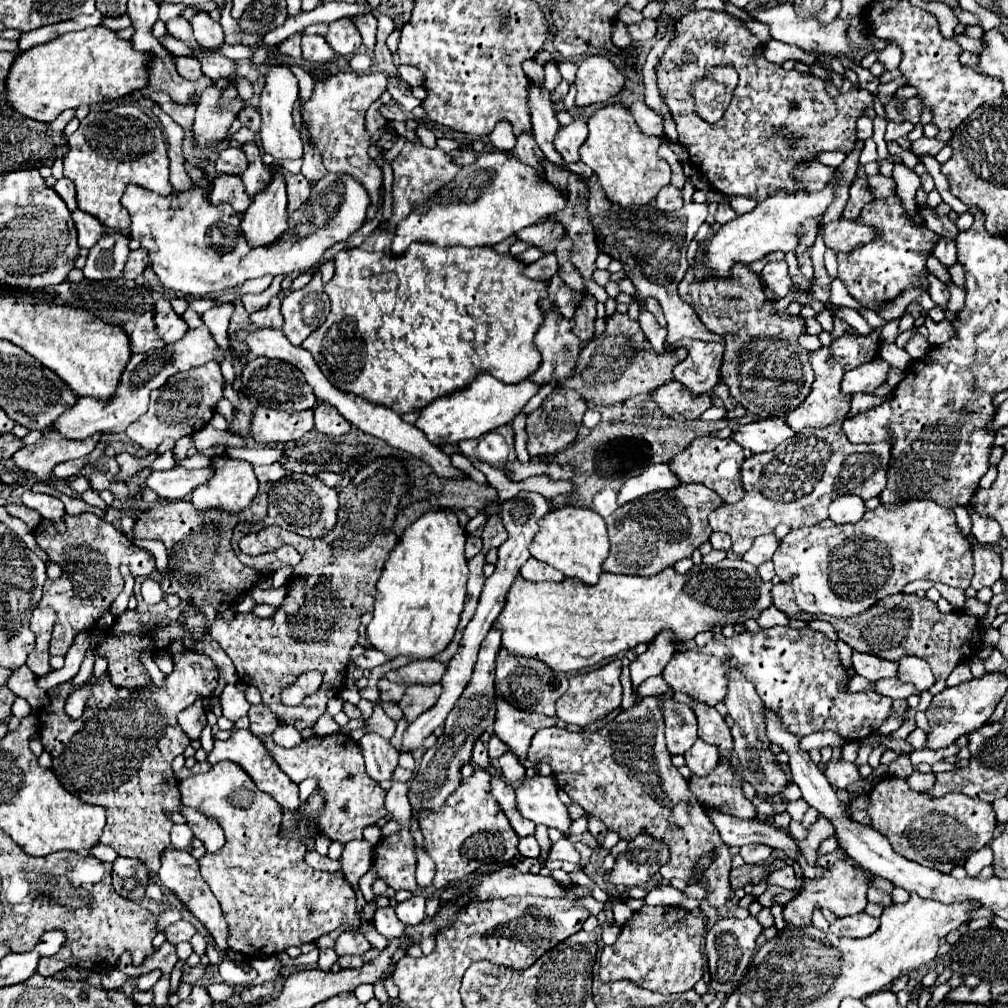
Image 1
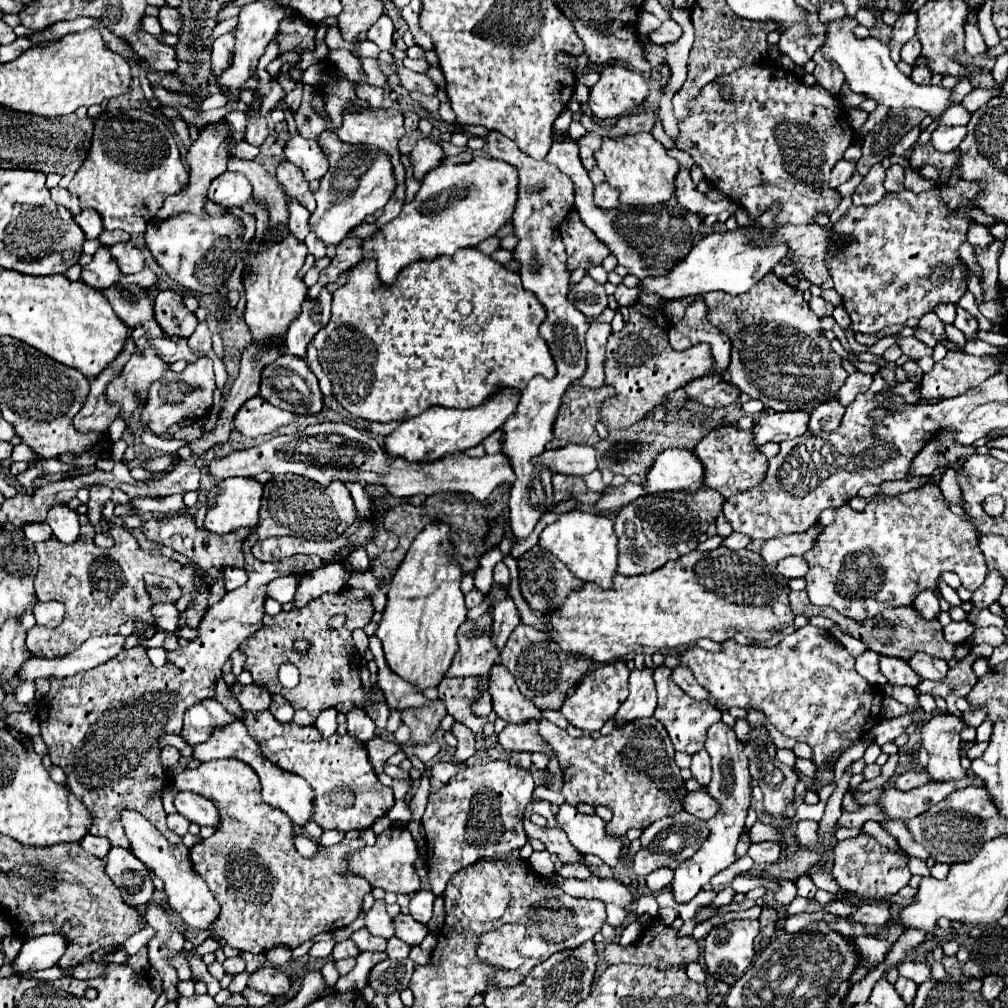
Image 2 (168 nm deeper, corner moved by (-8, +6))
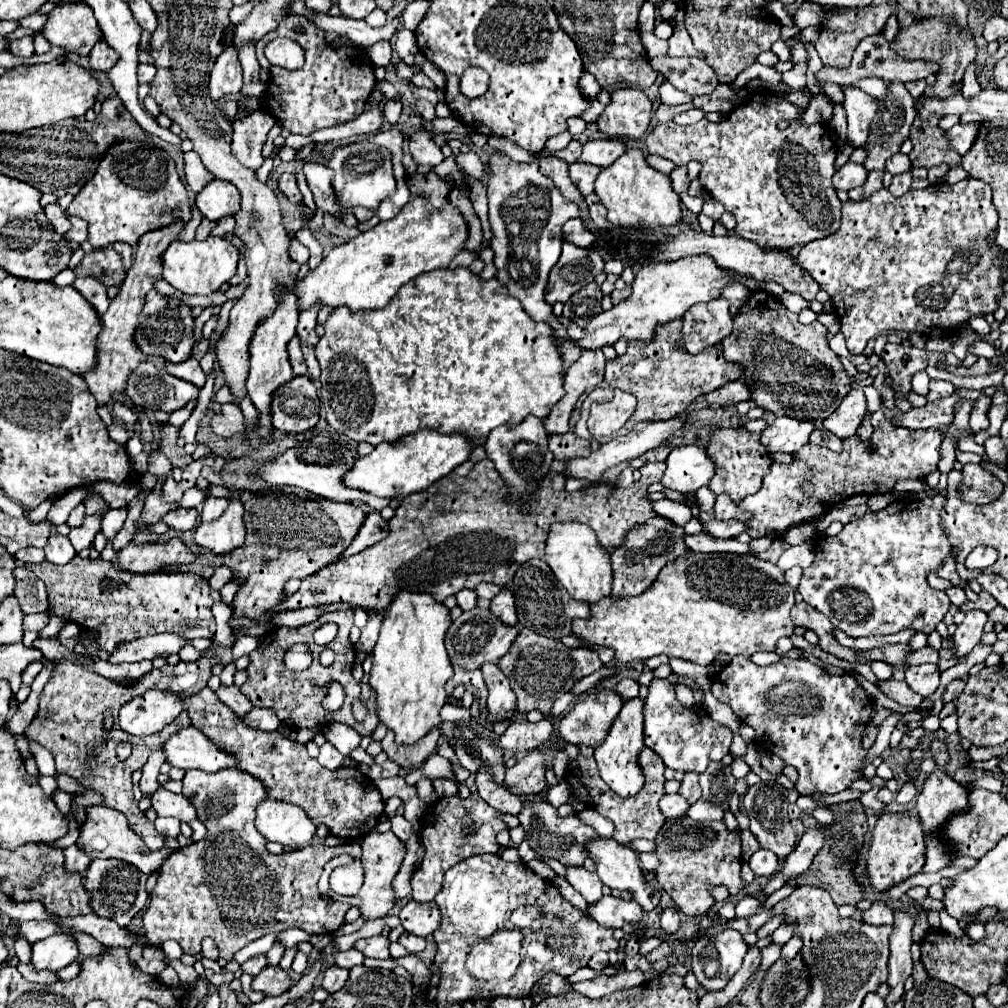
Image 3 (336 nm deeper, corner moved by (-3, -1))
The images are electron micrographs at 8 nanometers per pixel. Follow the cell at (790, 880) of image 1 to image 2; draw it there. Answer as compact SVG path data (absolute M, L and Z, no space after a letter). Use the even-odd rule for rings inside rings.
M778 881L778 883L780 883L780 891L776 893L776 905L786 907L796 897L796 883L794 881Z

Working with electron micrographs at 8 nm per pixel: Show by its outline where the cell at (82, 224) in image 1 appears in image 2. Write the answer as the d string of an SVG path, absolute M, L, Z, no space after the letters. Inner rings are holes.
M84 209L80 215L74 217L74 221L80 225L86 239L98 239L98 235L104 231L102 229L102 219L94 209Z

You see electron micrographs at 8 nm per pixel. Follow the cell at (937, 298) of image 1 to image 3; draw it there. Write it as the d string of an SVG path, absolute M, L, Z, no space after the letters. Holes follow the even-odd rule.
M978 340L971 344L971 346L969 346L969 352L975 352L975 355L979 358L984 357L992 359L996 356L993 354L993 345L983 340Z

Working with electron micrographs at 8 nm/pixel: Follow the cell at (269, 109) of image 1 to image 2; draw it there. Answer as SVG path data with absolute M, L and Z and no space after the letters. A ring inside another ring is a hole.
M294 135L288 139L284 147L284 155L290 163L298 165L308 181L320 181L328 171L328 157L322 147L314 139L304 139L302 135Z

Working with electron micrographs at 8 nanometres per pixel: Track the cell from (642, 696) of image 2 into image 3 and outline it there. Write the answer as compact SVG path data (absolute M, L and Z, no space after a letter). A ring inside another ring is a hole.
M639 696L625 700L605 742L595 748L595 760L597 760L597 768L601 772L601 778L613 792L617 792L619 796L625 796L625 798L637 794L645 782L641 768L637 764L637 754L643 746L643 706L645 706L645 700L641 700Z

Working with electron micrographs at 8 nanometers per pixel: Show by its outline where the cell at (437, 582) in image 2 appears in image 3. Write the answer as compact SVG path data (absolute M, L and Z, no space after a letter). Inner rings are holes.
M397 592L393 598L393 604L385 610L379 640L373 650L373 668L369 684L377 692L377 710L379 720L395 732L395 740L399 744L413 744L421 736L425 736L433 726L441 724L439 710L445 702L451 702L451 698L445 692L445 682L453 676L453 666L445 650L445 634L451 624L451 610L433 600L433 596L425 596L425 592Z

